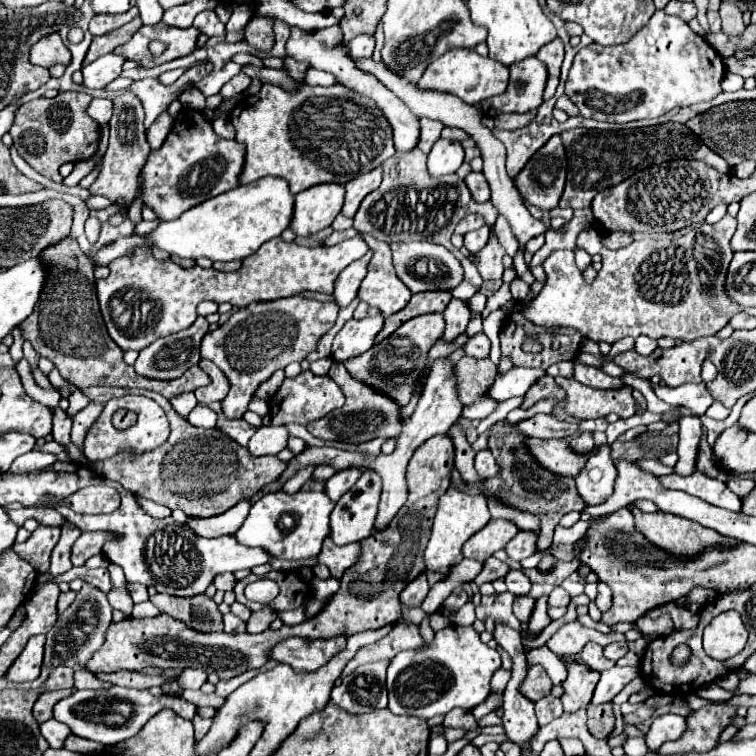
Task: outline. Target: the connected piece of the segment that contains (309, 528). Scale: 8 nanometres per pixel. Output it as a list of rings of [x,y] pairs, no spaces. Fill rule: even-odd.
[[[306,481],[302,489],[294,495],[284,491],[270,493],[262,497],[246,517],[244,525],[238,529],[236,539],[248,547],[262,547],[270,551],[274,557],[282,559],[306,559],[316,557],[322,549],[324,539],[330,535],[330,513],[334,509],[334,501],[326,495],[324,481]],[[290,529],[300,529],[300,539],[278,539],[288,537]]]

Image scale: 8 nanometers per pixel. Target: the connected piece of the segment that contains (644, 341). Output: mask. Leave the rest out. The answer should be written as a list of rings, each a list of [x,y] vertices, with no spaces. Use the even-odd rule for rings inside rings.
[[[642,335],[642,337],[636,339],[636,347],[634,347],[634,349],[636,349],[640,355],[650,355],[650,353],[654,351],[654,347],[658,347],[656,341],[650,339],[650,337],[644,337],[644,335]]]

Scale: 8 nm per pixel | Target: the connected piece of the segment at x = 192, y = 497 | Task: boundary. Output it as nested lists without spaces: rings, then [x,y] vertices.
[[[86,387],[82,393],[92,403],[106,403],[106,399],[122,397],[126,393],[144,395],[154,399],[164,409],[164,413],[168,415],[172,433],[160,447],[156,447],[154,451],[146,451],[142,455],[136,455],[134,451],[122,451],[110,459],[94,463],[92,467],[98,475],[110,481],[118,481],[122,487],[126,487],[134,495],[150,499],[158,505],[166,505],[170,509],[182,509],[188,517],[220,515],[232,509],[236,503],[250,499],[260,487],[278,479],[282,471],[286,469],[286,463],[280,461],[276,455],[264,455],[264,457],[250,455],[248,447],[238,445],[218,427],[202,429],[202,427],[190,425],[184,417],[174,415],[174,409],[170,407],[168,399],[162,397],[160,393],[146,391],[146,389],[128,391],[128,389],[116,389],[116,387]]]

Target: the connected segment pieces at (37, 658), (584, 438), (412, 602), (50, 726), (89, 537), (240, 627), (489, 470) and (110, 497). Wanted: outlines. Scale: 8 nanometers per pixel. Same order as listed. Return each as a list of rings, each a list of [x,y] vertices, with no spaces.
[[[34,635],[24,651],[18,655],[16,663],[8,669],[8,673],[4,675],[6,679],[20,683],[20,681],[34,681],[40,675],[40,665],[42,665],[42,653],[44,653],[44,635]]]
[[[580,433],[572,439],[574,451],[592,451],[594,449],[594,437],[592,433]]]
[[[420,575],[418,579],[414,579],[414,583],[406,585],[406,589],[400,595],[400,601],[406,607],[420,607],[426,595],[428,595],[428,581],[426,575]]]
[[[48,719],[46,723],[42,723],[42,735],[52,749],[62,749],[66,737],[70,735],[70,729],[56,719]]]
[[[82,533],[72,545],[72,565],[82,567],[90,557],[102,553],[102,543],[106,543],[106,539],[110,539],[106,533]]]
[[[232,613],[224,615],[224,633],[244,633],[244,631],[246,631],[246,623],[240,617]]]
[[[482,449],[482,451],[476,453],[476,471],[484,479],[490,479],[490,477],[498,475],[498,465],[496,465],[490,449]]]
[[[92,485],[76,491],[68,503],[72,510],[81,514],[106,514],[111,513],[120,503],[120,495],[114,487],[108,485]]]

